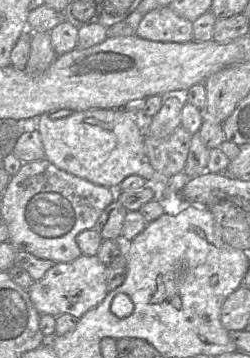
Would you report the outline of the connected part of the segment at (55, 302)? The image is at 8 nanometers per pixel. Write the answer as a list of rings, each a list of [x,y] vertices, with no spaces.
[[[81,255],[72,262],[55,263],[39,280],[27,290],[36,310],[42,314],[58,317],[71,314],[80,319],[87,311],[100,304],[109,290],[106,281],[107,265],[97,256]]]

